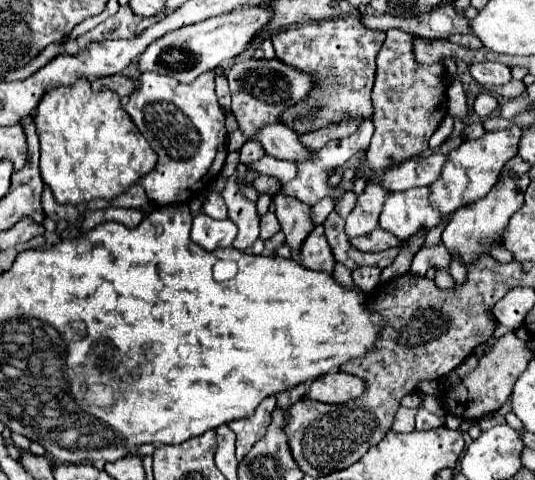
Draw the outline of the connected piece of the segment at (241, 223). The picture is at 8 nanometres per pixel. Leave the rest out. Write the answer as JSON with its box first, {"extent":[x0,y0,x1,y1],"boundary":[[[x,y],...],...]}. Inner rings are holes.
{"extent":[222,176,260,250],"boundary":[[[234,176],[228,178],[222,194],[224,194],[224,202],[228,206],[228,218],[232,218],[240,230],[232,246],[238,250],[248,250],[252,246],[252,242],[260,236],[260,214],[256,210],[256,204],[246,200],[240,194]]]}

